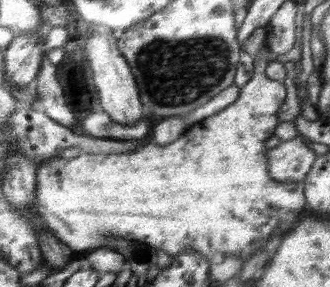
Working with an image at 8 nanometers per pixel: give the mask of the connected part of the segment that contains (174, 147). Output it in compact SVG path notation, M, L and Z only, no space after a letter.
M267 41L263 43L263 48L259 51L259 55L254 57L254 74L253 77L240 89L238 100L224 108L224 110L194 123L186 133L174 141L170 145L156 145L152 142L148 142L140 149L133 149L126 153L114 153L110 154L93 154L93 153L81 153L74 159L68 159L62 156L54 156L52 159L46 159L45 163L37 166L37 178L35 187L35 199L34 209L36 209L36 215L40 217L40 221L44 223L44 227L48 231L54 233L56 239L64 241L70 249L74 251L94 251L98 247L104 247L104 239L106 239L106 233L108 233L108 239L110 237L122 237L122 239L130 239L130 241L142 241L158 251L164 251L171 257L176 257L183 249L190 247L190 249L197 250L198 253L204 253L206 256L210 256L215 252L225 253L230 255L233 253L236 257L241 257L245 262L254 251L258 251L260 247L266 245L268 237L272 237L272 233L280 227L280 231L286 231L288 229L288 221L296 219L302 209L306 207L308 201L304 201L304 183L302 181L296 182L281 182L276 181L270 177L269 164L268 164L268 150L264 147L264 144L268 138L274 136L276 127L278 126L278 109L282 107L284 103L284 97L286 97L286 91L284 91L284 84L280 81L275 81L272 78L266 77L267 55L272 51L267 46Z

